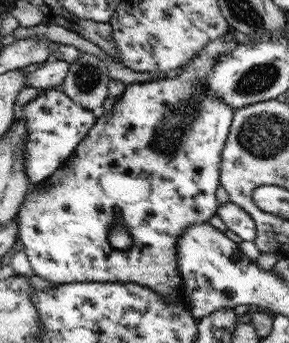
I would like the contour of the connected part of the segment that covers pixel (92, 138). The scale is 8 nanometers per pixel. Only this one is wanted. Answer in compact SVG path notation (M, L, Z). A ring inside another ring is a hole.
M219 38L211 40L202 50L198 51L188 60L188 65L182 71L176 69L174 72L170 72L165 79L126 84L123 93L112 110L109 110L107 114L102 113L102 115L96 113L94 125L90 127L88 134L75 146L72 154L65 162L49 178L44 180L45 186L43 188L30 188L17 212L18 226L16 238L24 246L21 253L27 257L34 275L56 284L73 282L133 282L134 284L149 288L152 292L161 296L161 298L178 301L178 303L182 304L179 300L182 283L175 261L177 236L180 236L189 226L207 222L215 214L217 204L216 199L214 199L214 191L219 184L220 153L225 145L233 115L233 110L227 104L224 104L219 98L215 98L215 96L209 96L209 94L203 92L202 78L205 79L208 76L215 60L219 56L225 55L225 52L229 51L234 44L236 43L230 42L224 44ZM115 210L120 211L119 216L113 216ZM114 221L122 221L128 229L132 237L130 248L116 250L110 246L107 236L109 228Z

